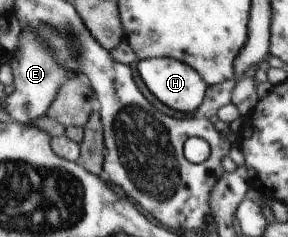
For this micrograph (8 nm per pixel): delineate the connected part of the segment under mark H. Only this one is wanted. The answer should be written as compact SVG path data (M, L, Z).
M147 58L139 60L137 63L139 77L141 77L145 87L163 105L167 105L175 111L181 113L193 113L199 103L203 101L207 85L201 76L190 65L183 63L182 60L173 58Z

